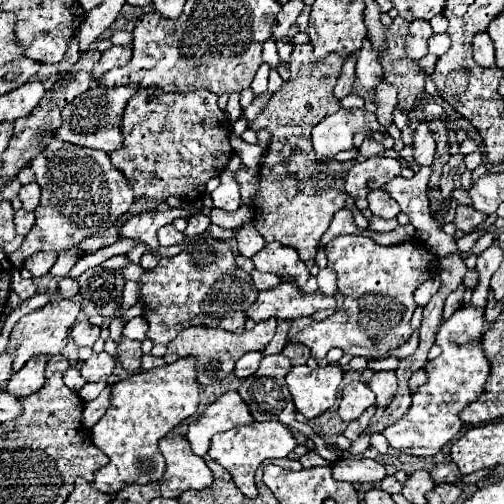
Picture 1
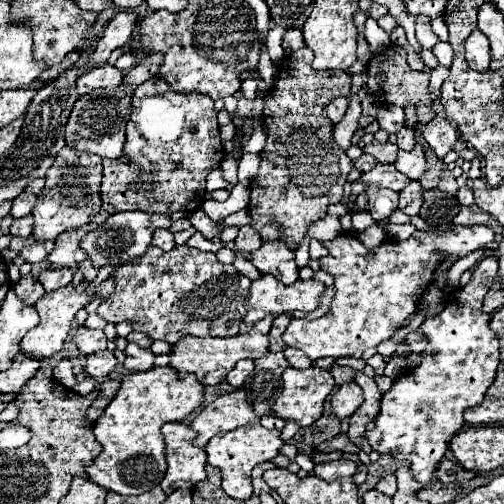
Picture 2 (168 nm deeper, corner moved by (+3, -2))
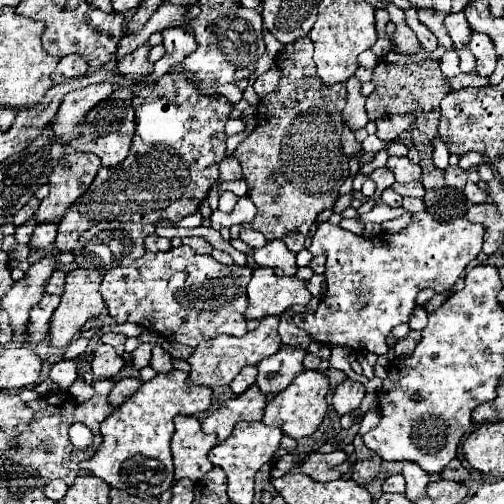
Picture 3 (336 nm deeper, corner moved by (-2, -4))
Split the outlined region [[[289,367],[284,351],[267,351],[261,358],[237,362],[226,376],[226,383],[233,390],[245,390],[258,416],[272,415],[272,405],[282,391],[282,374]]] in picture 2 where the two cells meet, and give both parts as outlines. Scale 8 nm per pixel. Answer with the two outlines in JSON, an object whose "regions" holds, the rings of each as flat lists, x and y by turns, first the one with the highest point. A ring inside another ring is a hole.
{"regions":[[[267,351,254,363,255,367,243,383,242,390,248,394,248,400,258,416,272,415,272,405,282,391,282,374,290,364,284,351]],[[244,359,237,362,235,368,229,372,226,376,226,383,232,387,232,389,242,389,243,383,245,383,246,378,251,374,255,367,254,360]]]}

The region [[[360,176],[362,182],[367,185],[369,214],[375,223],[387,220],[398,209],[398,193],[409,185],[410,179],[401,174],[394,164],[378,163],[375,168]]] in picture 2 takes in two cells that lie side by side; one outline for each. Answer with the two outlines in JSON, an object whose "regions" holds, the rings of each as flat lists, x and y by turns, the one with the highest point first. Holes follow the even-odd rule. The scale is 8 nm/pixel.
{"regions":[[[378,164,369,172,364,172,360,175,362,182,369,186,380,186,387,188,393,192,401,192,405,189,410,179,406,178,404,174,401,174,394,164,381,165]],[[369,186,366,195,369,198,368,212,375,223,387,220,398,209,398,192,380,186]]]}

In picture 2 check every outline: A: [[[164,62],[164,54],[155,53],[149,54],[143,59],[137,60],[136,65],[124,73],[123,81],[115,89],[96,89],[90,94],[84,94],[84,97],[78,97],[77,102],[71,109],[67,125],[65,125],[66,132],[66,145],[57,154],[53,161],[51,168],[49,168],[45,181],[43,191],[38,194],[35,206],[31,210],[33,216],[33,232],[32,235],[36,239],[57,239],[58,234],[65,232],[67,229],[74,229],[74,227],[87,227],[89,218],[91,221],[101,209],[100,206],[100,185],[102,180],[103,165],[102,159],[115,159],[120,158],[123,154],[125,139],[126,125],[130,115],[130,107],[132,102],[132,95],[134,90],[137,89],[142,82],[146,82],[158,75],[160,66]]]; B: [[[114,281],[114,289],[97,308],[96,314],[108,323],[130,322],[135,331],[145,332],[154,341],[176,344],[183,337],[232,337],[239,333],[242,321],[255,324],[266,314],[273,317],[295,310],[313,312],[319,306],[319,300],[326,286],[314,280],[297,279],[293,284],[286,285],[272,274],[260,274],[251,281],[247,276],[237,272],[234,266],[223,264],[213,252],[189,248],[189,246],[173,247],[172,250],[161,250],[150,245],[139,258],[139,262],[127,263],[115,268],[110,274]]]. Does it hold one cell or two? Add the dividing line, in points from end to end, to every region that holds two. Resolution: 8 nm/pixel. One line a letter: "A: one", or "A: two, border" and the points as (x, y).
A: two, border (66, 145), (68, 144), (74, 149), (93, 153), (101, 159)
B: two, border (252, 281), (248, 289), (248, 301), (245, 307), (246, 311), (242, 317), (243, 320)

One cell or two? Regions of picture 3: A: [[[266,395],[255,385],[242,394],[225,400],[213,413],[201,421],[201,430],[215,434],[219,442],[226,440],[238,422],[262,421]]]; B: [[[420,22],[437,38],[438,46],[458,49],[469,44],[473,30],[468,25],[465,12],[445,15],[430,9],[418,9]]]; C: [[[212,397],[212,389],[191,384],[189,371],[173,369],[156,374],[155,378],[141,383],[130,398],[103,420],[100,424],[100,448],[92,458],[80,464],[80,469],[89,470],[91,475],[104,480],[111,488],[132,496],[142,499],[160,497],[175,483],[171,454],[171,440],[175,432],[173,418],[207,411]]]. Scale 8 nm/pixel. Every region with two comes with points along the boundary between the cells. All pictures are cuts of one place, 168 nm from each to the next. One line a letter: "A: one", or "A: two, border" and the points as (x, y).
A: one
B: two, border (445, 15), (442, 23), (453, 41), (453, 48)
C: one

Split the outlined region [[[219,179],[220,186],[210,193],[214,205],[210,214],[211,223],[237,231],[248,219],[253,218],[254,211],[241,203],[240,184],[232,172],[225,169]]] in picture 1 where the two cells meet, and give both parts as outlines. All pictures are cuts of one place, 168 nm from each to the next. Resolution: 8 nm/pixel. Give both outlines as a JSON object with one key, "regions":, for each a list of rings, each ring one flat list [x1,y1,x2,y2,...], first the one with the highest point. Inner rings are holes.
{"regions":[[[225,169,220,174,220,186,210,193,213,208,234,211,241,206,240,184,234,178,232,172]],[[241,203,241,206,234,211,212,208,210,220,212,224,217,224,221,228,237,231,248,219,252,219,253,216,253,209]]]}

